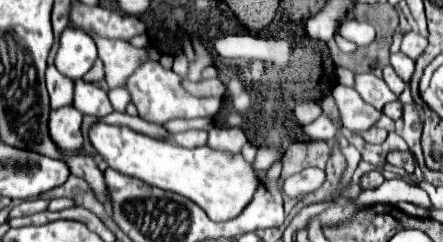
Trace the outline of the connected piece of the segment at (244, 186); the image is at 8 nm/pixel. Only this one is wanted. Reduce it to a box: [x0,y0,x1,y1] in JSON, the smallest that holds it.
[90,123,258,221]

